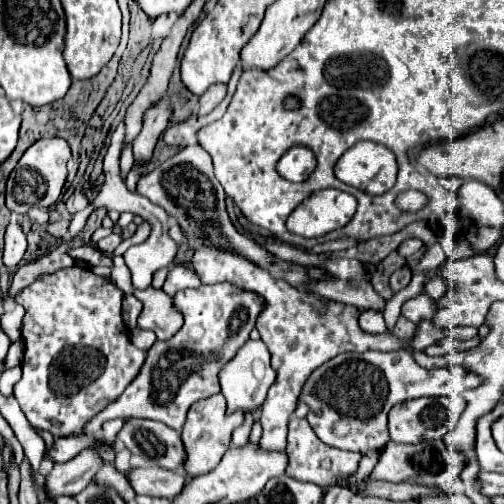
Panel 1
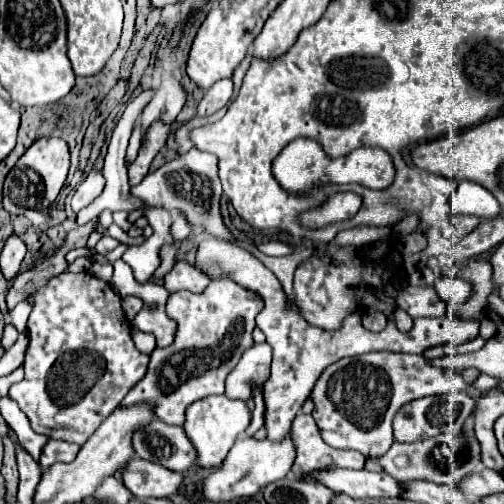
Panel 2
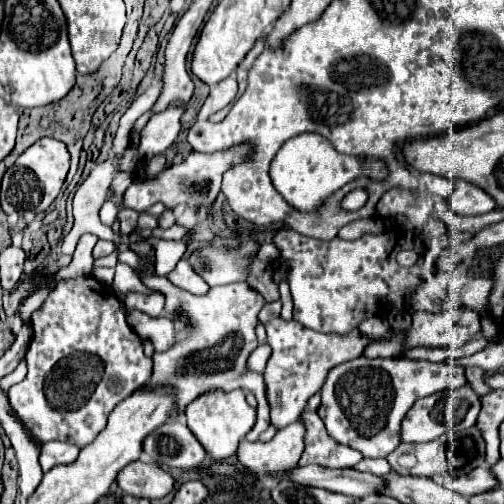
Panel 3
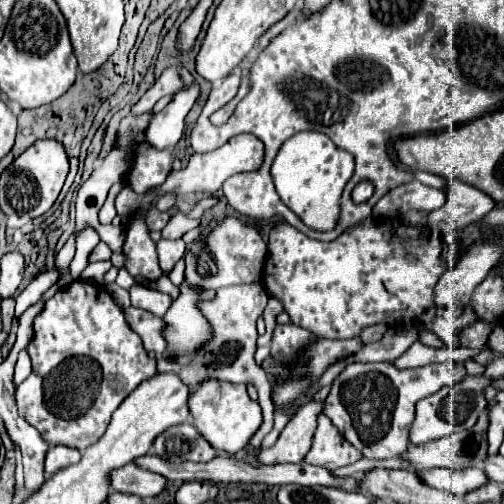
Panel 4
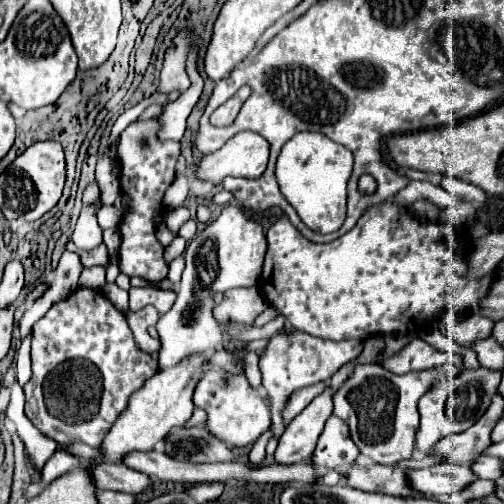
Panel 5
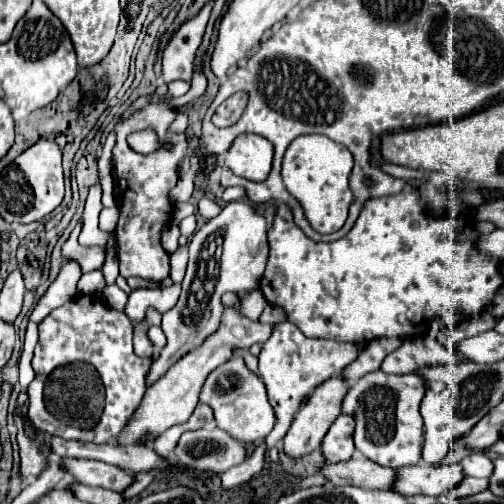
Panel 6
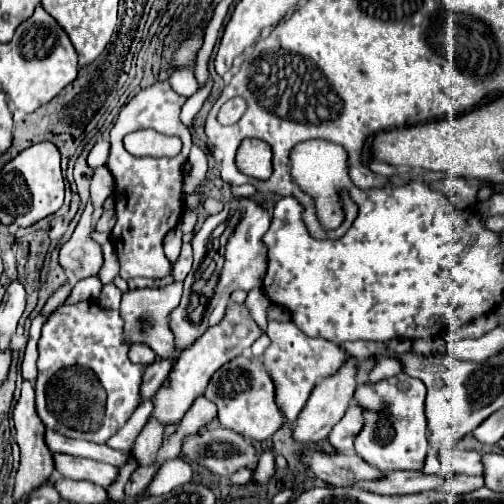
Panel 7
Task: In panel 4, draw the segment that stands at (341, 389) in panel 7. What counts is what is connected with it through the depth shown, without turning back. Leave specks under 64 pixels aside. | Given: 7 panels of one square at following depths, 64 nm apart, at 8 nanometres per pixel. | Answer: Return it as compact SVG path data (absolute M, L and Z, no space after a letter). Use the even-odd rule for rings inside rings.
M306 402L294 418L282 430L278 442L272 448L260 448L256 458L262 464L282 464L282 462L302 462L308 448L312 446L312 436L316 430L318 416L324 414L324 402Z

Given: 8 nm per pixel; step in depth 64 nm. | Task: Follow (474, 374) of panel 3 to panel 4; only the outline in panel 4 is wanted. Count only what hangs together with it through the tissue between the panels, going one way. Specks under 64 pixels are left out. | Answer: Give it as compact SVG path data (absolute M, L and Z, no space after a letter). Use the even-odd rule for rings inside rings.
M489 386L484 391L485 398L489 403L489 407L480 414L480 420L468 428L468 432L456 432L456 434L448 434L440 440L434 440L434 442L428 442L424 446L408 446L408 452L402 456L404 460L410 460L414 462L414 468L416 470L426 470L426 468L452 468L452 470L462 470L462 468L470 468L470 466L480 466L484 462L484 456L488 454L486 446L488 446L488 425L489 425L489 409L492 408L492 404L496 404L496 394L498 389L493 386Z

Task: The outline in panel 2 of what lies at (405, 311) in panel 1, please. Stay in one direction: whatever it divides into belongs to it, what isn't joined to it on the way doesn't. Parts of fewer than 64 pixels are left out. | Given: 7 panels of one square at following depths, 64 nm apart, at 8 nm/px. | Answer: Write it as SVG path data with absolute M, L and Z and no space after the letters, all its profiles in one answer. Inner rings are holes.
M406 286L396 296L396 302L412 318L418 316L444 316L448 302L444 302L434 286Z

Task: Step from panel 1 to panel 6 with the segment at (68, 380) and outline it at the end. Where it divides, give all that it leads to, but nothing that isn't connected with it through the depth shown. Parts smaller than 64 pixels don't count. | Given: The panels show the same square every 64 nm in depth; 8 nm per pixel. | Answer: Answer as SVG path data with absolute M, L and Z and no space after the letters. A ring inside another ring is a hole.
M74 296L64 306L56 308L46 316L38 326L40 338L34 350L32 366L36 370L36 378L26 388L28 394L28 416L38 430L46 434L56 434L68 440L88 440L88 442L110 442L120 428L128 422L128 416L140 404L140 396L144 396L144 376L152 364L148 358L138 358L132 352L132 322L124 312L106 306L100 296Z

